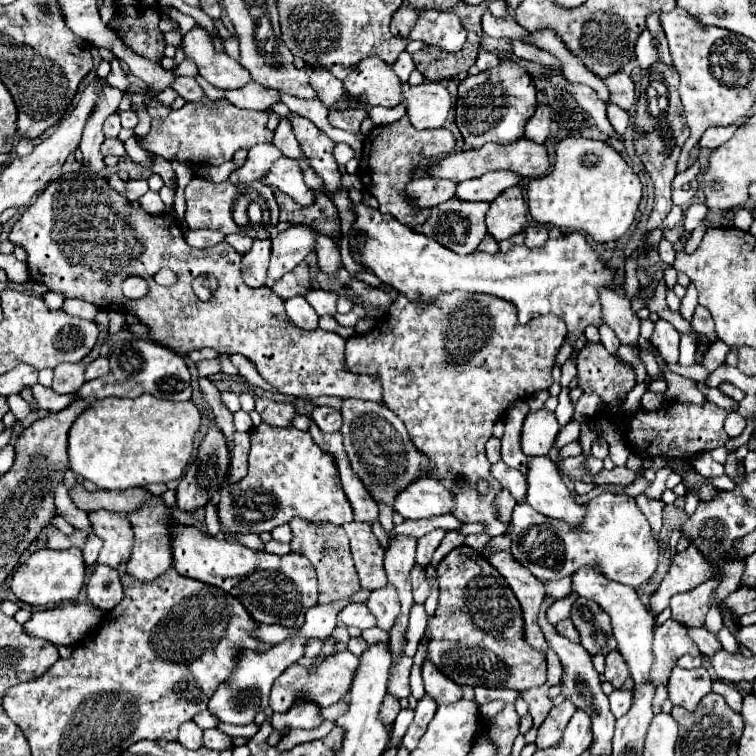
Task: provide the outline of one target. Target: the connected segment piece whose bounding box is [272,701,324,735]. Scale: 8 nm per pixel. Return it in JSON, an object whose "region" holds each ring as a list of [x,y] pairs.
{"region":[[[298,701],[290,711],[286,713],[274,713],[272,715],[272,727],[278,729],[284,735],[284,727],[290,729],[314,729],[322,725],[322,717],[318,715],[318,705],[314,703],[302,703]]]}

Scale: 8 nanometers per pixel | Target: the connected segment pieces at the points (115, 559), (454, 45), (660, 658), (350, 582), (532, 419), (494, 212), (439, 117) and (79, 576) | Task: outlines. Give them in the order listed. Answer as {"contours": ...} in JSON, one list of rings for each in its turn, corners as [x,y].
{"contours":[[[[92,511],[88,513],[88,519],[94,533],[104,541],[98,563],[118,569],[132,553],[134,535],[130,521],[114,511]]],[[[420,11],[416,25],[410,31],[410,41],[418,39],[426,45],[436,45],[446,53],[456,53],[466,41],[466,29],[458,15],[444,11]]],[[[674,619],[658,625],[654,629],[654,667],[650,671],[650,683],[656,683],[658,687],[666,685],[676,661],[686,653],[698,655],[698,649],[686,633],[686,625],[680,625]]],[[[292,519],[290,527],[294,533],[294,539],[292,539],[294,551],[320,551],[320,569],[316,571],[318,573],[318,589],[320,589],[318,601],[320,603],[346,599],[346,597],[354,595],[356,591],[360,591],[358,573],[352,563],[346,531],[342,527],[332,525],[332,523],[314,525],[314,523],[304,523],[302,519]]],[[[540,409],[540,411],[528,413],[522,427],[522,451],[528,457],[548,455],[558,431],[560,431],[560,425],[552,411]]],[[[508,187],[508,191],[502,191],[492,203],[486,213],[486,227],[488,233],[496,241],[504,241],[520,233],[520,229],[526,225],[526,203],[522,197],[520,187]]],[[[424,81],[422,85],[406,85],[402,89],[406,115],[410,123],[418,129],[436,129],[442,127],[448,111],[452,107],[452,99],[446,87],[434,81]]],[[[38,549],[22,559],[18,569],[12,575],[12,593],[26,605],[32,607],[58,607],[62,603],[70,603],[78,597],[86,577],[86,565],[82,559],[82,551],[66,549],[66,551],[54,551],[54,549]]]]}

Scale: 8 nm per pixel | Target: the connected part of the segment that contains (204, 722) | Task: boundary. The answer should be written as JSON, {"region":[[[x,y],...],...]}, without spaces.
{"region":[[[200,711],[198,715],[194,715],[194,721],[198,723],[198,727],[202,729],[210,729],[210,727],[218,727],[220,719],[214,719],[214,715],[210,715],[210,711]]]}

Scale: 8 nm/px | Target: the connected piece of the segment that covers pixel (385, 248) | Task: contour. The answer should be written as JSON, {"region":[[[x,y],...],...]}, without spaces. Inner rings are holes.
{"region":[[[362,201],[352,203],[352,207],[356,219],[352,223],[348,241],[350,249],[360,251],[360,263],[364,267],[372,269],[386,285],[410,299],[422,299],[422,303],[430,303],[438,293],[458,289],[468,293],[488,293],[512,301],[518,307],[520,323],[528,323],[538,315],[558,315],[568,325],[566,341],[556,357],[556,363],[560,365],[566,363],[572,353],[572,343],[588,325],[602,325],[598,289],[610,287],[614,273],[604,267],[580,233],[570,233],[556,241],[548,239],[538,249],[528,249],[522,245],[498,255],[482,251],[458,255],[454,251],[446,251],[446,247],[434,239],[412,231],[408,225],[402,225],[392,215],[384,215]],[[362,233],[364,241],[360,241]]]}

